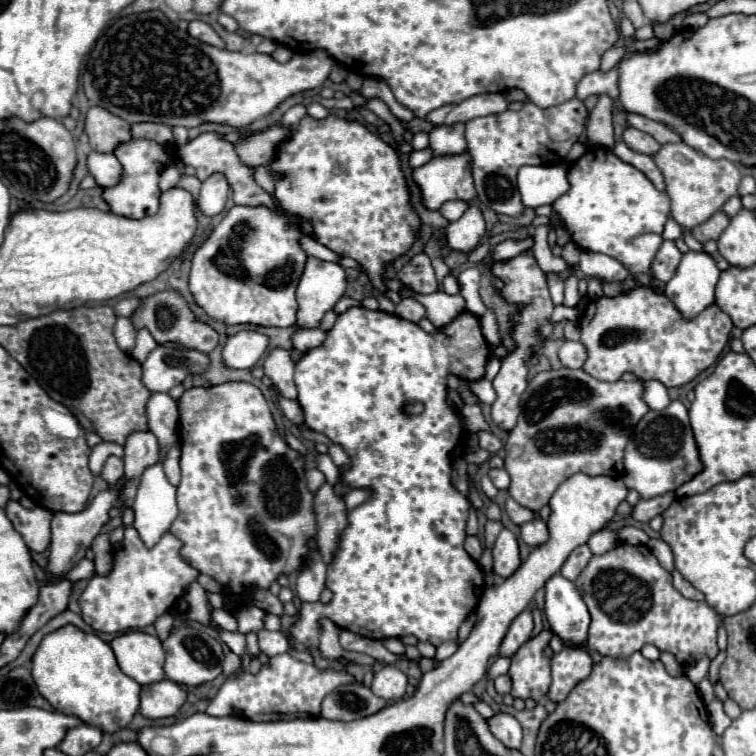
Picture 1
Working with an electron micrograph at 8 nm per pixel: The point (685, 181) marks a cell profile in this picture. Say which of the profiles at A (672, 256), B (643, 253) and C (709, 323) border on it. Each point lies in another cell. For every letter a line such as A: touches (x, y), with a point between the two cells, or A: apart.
A: apart
B: touches (670, 202)
C: apart

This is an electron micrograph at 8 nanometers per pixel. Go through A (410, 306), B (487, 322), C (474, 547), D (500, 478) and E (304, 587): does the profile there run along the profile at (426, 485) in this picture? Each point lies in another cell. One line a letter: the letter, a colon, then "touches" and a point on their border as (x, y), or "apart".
A: touches (405, 319)
B: touches (481, 332)
C: touches (467, 551)
D: apart
E: touches (326, 576)

